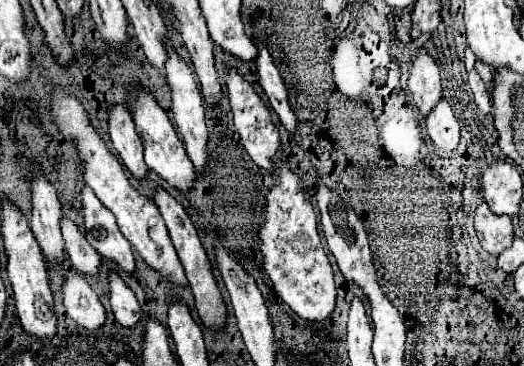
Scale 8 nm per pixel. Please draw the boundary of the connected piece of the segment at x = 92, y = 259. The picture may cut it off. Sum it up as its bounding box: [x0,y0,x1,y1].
[61,215,99,275]

